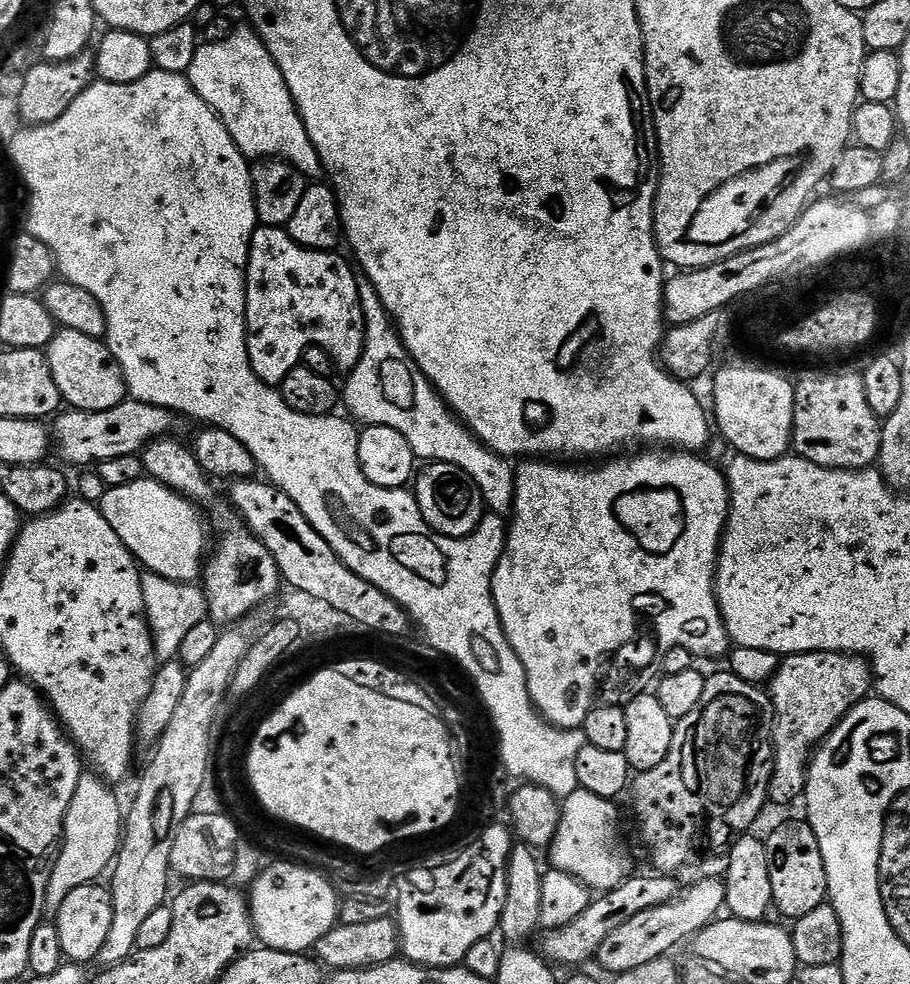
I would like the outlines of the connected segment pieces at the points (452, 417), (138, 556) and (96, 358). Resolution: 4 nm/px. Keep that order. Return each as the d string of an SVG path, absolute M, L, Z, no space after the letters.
M357 275L358 294L360 305L364 311L364 349L362 358L347 373L348 385L342 388L342 404L348 407L347 415L353 421L367 426L390 426L390 430L398 430L406 442L410 442L410 450L414 450L417 461L435 462L437 464L453 464L462 469L478 486L478 490L484 499L484 506L488 512L493 512L502 517L507 517L512 511L514 494L516 493L516 468L511 459L502 457L491 448L487 448L481 440L473 434L449 408L444 397L432 387L432 383L416 367L410 359L400 333L396 331L396 325L392 323L392 317L384 308L382 298L374 290L374 286L368 281L367 276Z
M151 478L114 486L103 494L105 496L98 500L100 512L141 569L183 584L201 579L210 552L210 540L208 544L208 528L200 513L203 511L193 501Z
M60 328L56 336L50 341L46 349L50 374L54 374L54 382L60 391L61 401L69 409L78 412L97 412L98 410L110 410L118 406L128 396L128 387L122 374L122 366L114 358L104 340L86 338L86 334L78 334L78 330L66 330Z

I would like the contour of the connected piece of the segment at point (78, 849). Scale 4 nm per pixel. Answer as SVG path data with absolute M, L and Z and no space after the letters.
M81 775L78 790L74 790L74 798L70 798L70 810L66 810L64 843L60 845L60 853L50 874L50 886L46 888L45 917L55 918L62 902L66 902L66 897L70 895L70 890L97 883L101 879L99 876L104 871L105 875L119 856L126 816L122 808L120 812L119 798L111 791L115 792L99 776Z

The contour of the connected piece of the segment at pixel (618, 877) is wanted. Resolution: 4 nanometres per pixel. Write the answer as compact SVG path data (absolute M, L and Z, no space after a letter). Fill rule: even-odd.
M577 788L574 794L563 797L557 833L550 845L551 867L581 880L589 890L603 894L633 875L632 856L620 829L620 812L616 800L607 800L598 794L590 794L585 788Z

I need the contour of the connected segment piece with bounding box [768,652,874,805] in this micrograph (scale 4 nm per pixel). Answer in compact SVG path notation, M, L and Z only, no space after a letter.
M798 652L785 655L779 661L779 668L770 681L772 709L776 712L776 724L772 728L776 757L768 787L768 798L773 805L792 804L803 797L808 785L808 765L812 763L816 749L840 725L841 718L851 708L869 699L873 688L872 666L864 656L853 656L850 652Z

